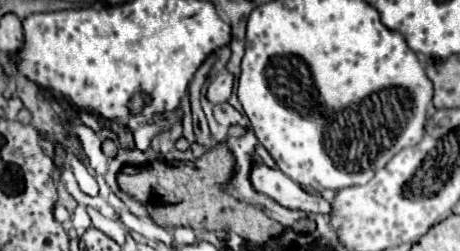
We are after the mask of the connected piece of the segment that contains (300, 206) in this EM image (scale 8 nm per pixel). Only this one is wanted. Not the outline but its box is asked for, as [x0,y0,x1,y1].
[250,160,330,214]

